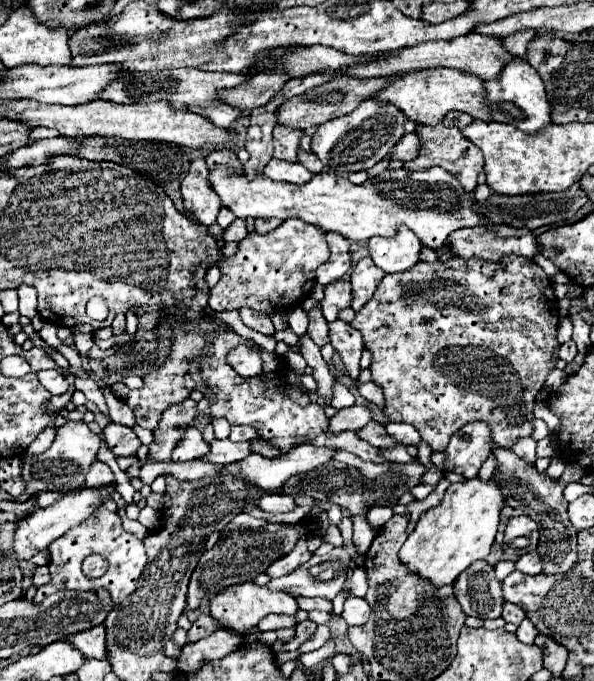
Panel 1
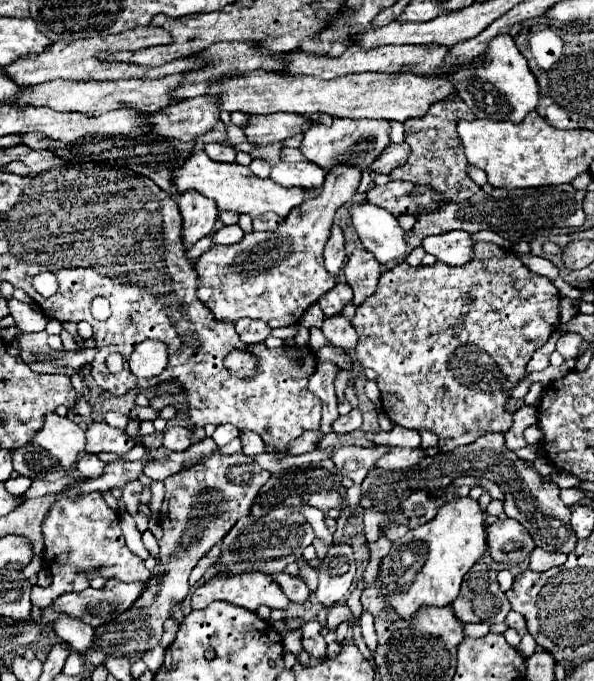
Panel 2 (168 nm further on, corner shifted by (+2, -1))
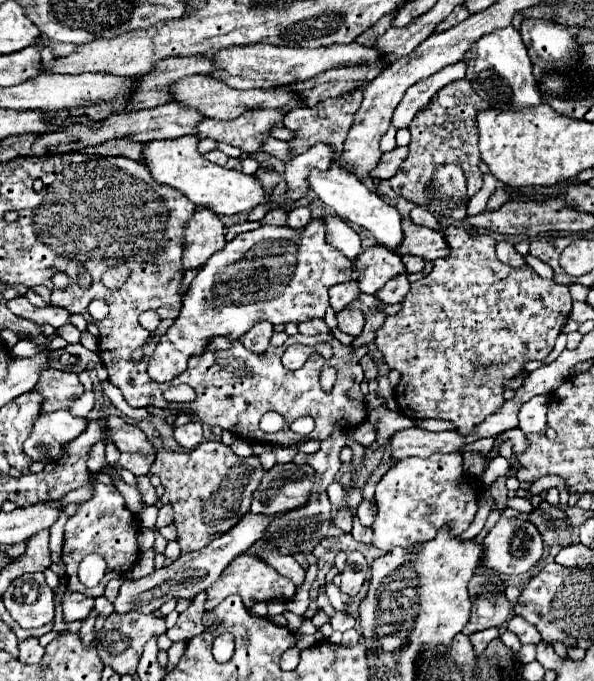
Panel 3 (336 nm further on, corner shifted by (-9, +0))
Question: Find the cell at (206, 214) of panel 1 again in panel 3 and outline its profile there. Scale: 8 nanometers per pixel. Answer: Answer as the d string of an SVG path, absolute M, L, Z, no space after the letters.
M197 210L185 230L183 270L201 268L223 246L225 234L221 220L211 210Z

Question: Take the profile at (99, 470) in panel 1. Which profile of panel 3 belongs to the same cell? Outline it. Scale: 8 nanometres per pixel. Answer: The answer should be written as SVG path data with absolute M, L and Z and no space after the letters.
M95 442L95 448L91 448L91 458L87 460L89 470L99 472L105 464L105 442Z

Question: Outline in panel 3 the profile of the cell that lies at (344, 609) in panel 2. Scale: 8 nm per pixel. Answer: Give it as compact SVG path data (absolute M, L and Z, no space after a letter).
M335 612L335 616L329 622L331 622L333 630L339 630L339 632L345 632L345 630L355 626L355 618L347 612Z

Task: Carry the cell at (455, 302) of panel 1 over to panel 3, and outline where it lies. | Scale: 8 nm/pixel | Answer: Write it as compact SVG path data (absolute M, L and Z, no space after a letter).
M441 224L439 232L443 232L443 238L447 240L449 256L435 260L433 270L419 282L411 284L409 294L401 302L401 312L387 316L375 336L375 344L383 352L389 368L401 372L395 400L405 416L413 420L451 420L459 434L471 434L479 422L505 402L503 380L521 374L525 362L547 358L569 318L573 300L567 286L541 278L529 264L513 268L499 262L493 236L471 236L465 228L451 224Z

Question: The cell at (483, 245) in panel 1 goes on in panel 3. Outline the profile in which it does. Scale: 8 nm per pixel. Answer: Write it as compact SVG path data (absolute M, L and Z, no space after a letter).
M403 216L403 234L405 234L403 246L399 246L399 250L393 250L399 256L411 254L411 256L421 256L427 262L433 262L449 254L447 242L439 232L413 224L409 216Z

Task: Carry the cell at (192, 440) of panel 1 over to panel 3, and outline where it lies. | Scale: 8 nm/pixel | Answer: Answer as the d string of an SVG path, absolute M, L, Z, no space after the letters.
M191 422L191 424L185 424L185 426L175 426L175 440L191 450L195 448L203 438L203 430L201 430L201 424L199 422Z

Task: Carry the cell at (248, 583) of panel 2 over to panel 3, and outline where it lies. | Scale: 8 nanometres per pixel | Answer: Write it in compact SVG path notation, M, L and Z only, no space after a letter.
M241 554L239 558L235 558L219 576L219 580L207 590L207 602L205 608L215 608L221 600L225 600L231 594L241 596L243 606L253 608L257 602L271 602L271 600L279 600L279 602L287 602L295 596L295 584L289 578L283 578L279 572L275 572L271 566L267 566L263 560L259 560L257 556L251 554Z

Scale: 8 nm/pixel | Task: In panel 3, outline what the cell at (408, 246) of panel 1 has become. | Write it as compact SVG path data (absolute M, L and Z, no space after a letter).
M331 166L329 170L321 172L321 170L313 170L311 176L309 176L309 184L311 184L311 190L327 204L331 206L343 220L351 222L351 224L357 224L365 230L369 230L375 240L387 248L397 248L403 240L403 230L401 230L401 214L385 204L375 192L367 190L367 186L355 178L353 174L349 174L347 170L341 170L341 168L335 168Z

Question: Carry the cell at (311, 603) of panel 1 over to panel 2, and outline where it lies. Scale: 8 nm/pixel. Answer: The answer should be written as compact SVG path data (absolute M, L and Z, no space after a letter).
M276 573L274 575L274 581L280 583L282 591L286 593L286 597L292 601L292 603L306 603L310 599L310 589L304 581L300 581L298 577L292 577L288 573Z

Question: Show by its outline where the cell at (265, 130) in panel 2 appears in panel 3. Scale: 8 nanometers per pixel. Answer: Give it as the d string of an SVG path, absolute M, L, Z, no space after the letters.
M251 110L235 120L203 120L195 128L195 136L201 140L211 138L215 142L227 142L253 154L261 150L263 138L269 136L271 126L283 120L283 116L281 110Z

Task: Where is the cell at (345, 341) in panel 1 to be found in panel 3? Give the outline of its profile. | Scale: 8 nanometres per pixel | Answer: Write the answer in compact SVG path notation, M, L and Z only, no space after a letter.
M345 306L341 312L337 312L337 322L339 322L339 330L351 336L359 336L363 326L365 326L365 316L361 310L357 310L355 306Z

